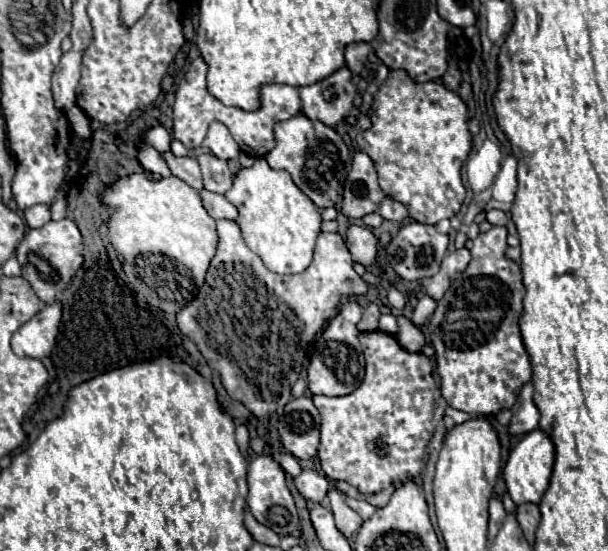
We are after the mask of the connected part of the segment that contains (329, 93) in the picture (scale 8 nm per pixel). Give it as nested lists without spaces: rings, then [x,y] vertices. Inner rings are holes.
[[[346,67],[314,85],[298,87],[298,93],[302,99],[302,111],[310,119],[318,119],[328,127],[336,127],[344,121],[354,107],[354,99],[358,97],[356,83]]]

